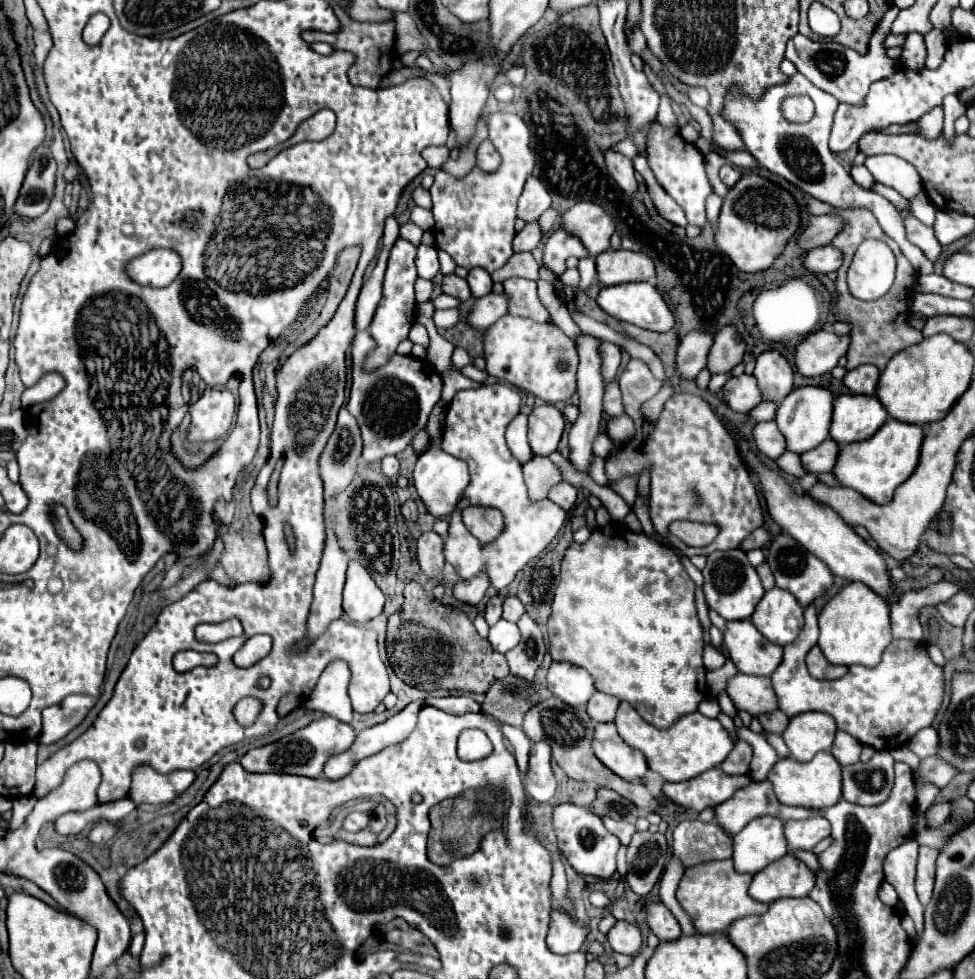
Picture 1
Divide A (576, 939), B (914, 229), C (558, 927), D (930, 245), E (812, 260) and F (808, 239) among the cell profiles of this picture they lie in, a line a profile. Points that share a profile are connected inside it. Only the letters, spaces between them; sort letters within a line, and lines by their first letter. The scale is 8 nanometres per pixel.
A C
B D
E
F

